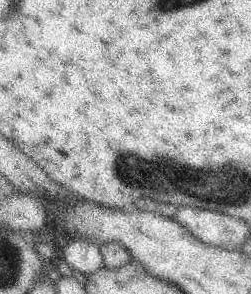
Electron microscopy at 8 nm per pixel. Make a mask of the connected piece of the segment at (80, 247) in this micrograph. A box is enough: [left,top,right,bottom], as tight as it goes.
[65,238,106,276]

